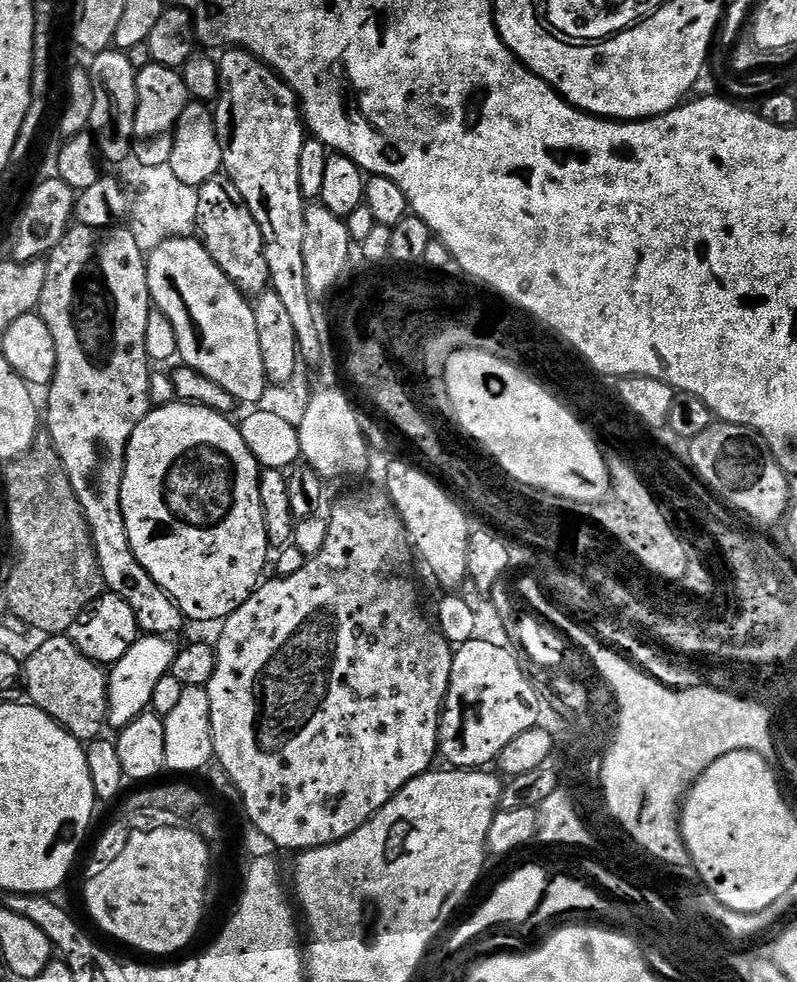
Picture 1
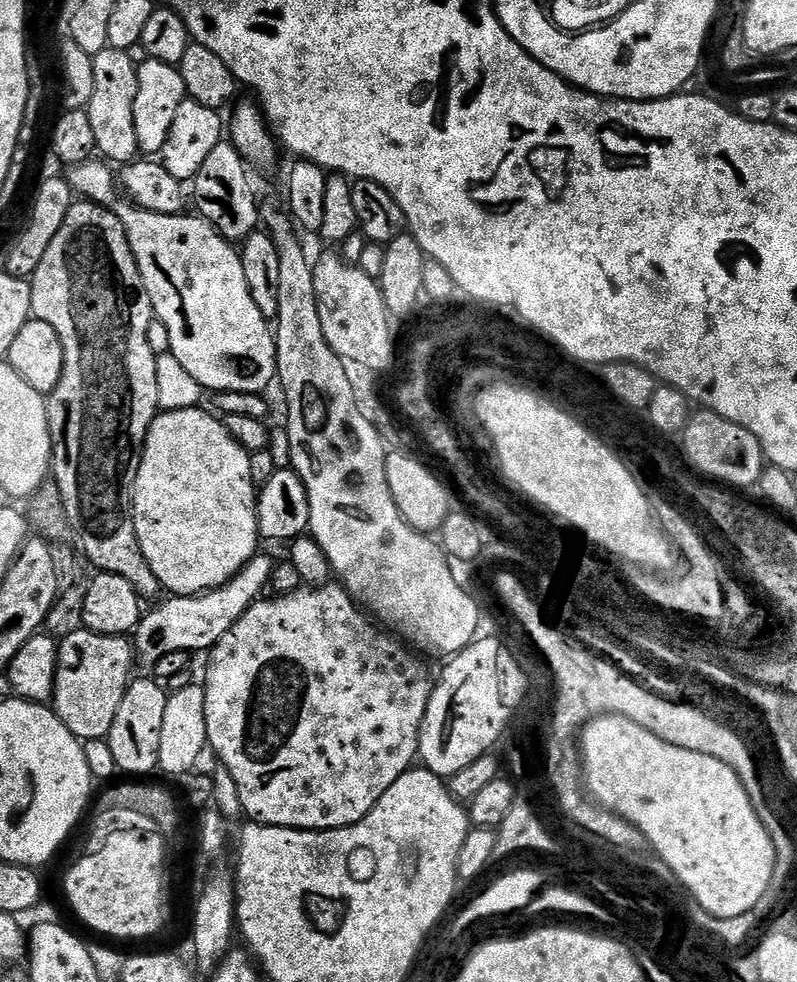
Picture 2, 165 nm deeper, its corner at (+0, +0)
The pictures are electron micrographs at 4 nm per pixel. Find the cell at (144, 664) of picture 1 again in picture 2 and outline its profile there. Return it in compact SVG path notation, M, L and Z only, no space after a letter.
M257 554L229 584L215 588L212 592L205 592L202 596L172 596L165 604L157 603L155 605L157 608L153 612L145 611L134 633L137 661L141 665L144 663L148 670L152 670L158 661L166 658L166 654L175 652L199 654L200 651L203 653L212 649L220 641L222 634L226 634L226 630L230 630L234 622L238 622L238 618L246 614L250 605L265 595L273 567L274 560L263 554Z

